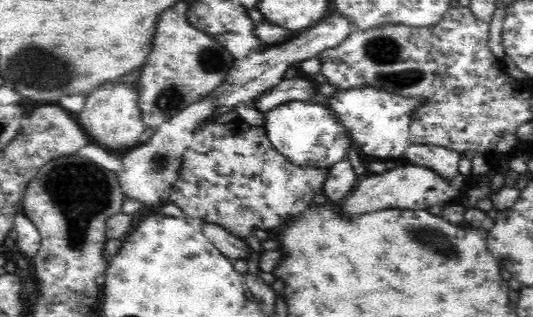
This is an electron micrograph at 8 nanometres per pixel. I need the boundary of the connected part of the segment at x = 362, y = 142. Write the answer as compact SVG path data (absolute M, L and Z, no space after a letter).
M375 87L345 89L329 101L330 109L350 134L353 144L378 160L402 160L410 145L411 116L424 105L427 105L425 97L402 97Z

